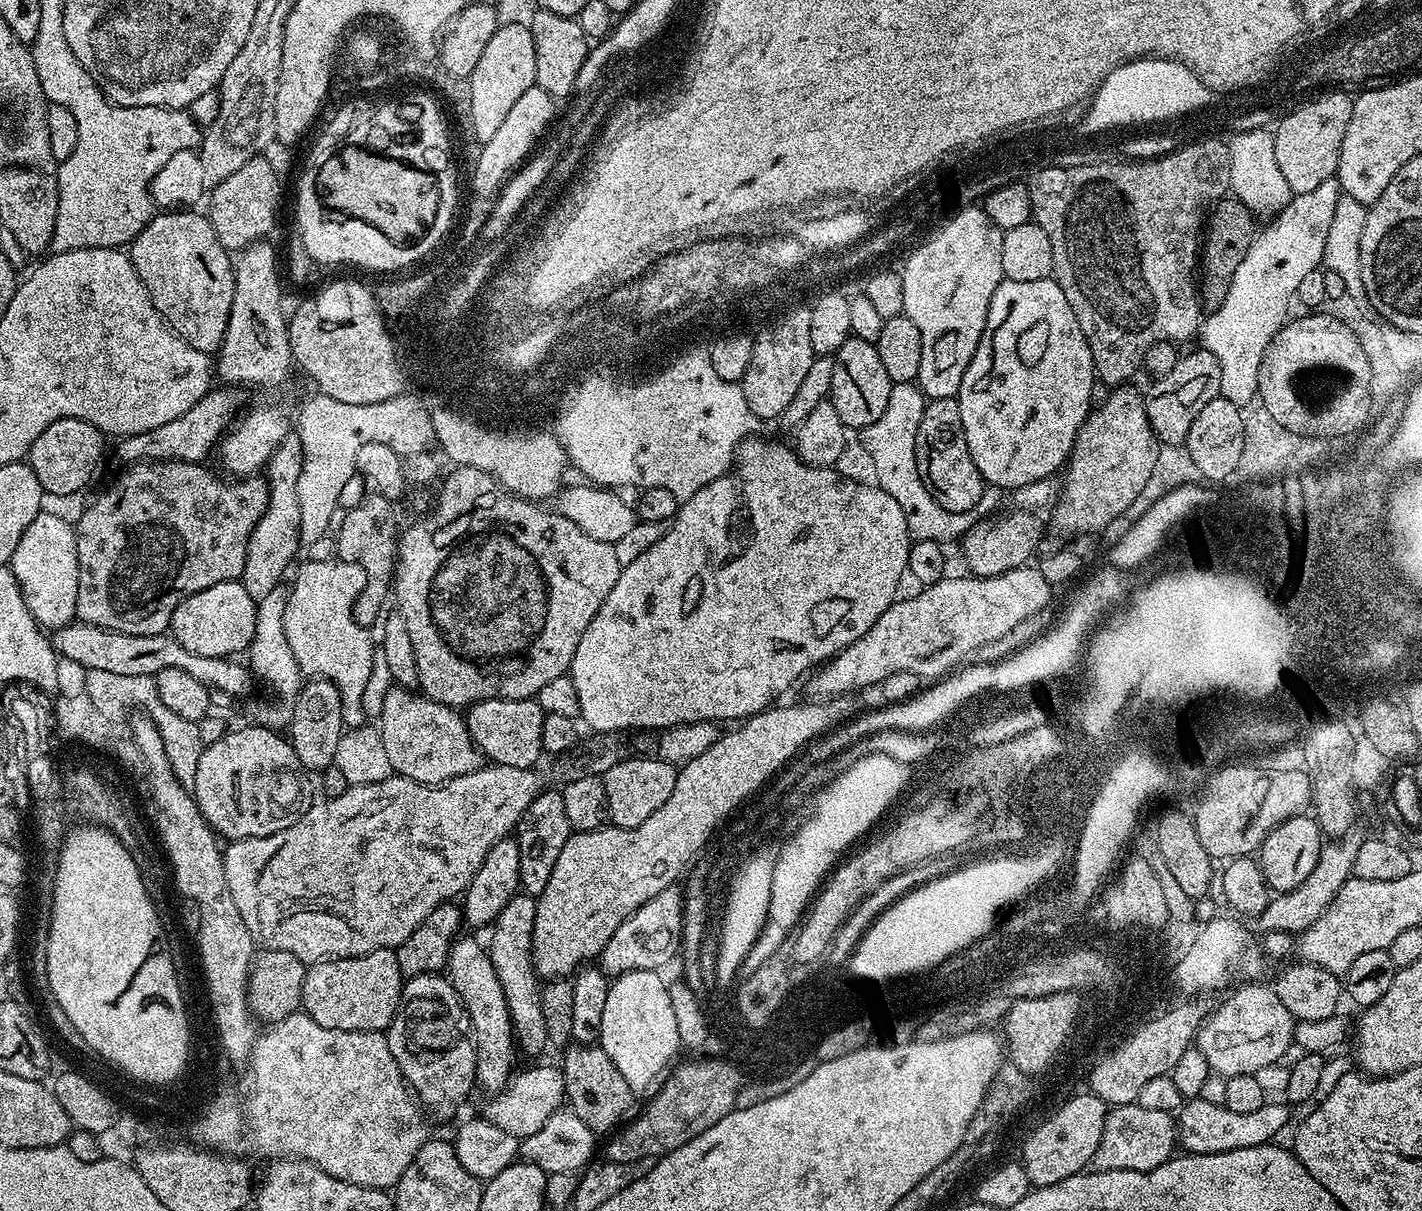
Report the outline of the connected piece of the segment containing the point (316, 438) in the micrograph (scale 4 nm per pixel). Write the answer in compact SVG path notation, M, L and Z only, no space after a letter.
M316 394L301 406L300 421L295 421L294 428L302 442L302 474L298 477L300 543L307 546L329 535L332 515L340 504L344 487L351 482L352 475L357 475L358 450L366 442L387 444L396 440L392 448L404 458L404 400L396 396L377 404L351 404Z

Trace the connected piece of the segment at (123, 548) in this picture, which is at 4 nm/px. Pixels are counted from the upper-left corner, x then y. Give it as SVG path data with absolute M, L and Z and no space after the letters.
M142 460L139 462L132 462L127 465L128 468L112 485L109 486L105 492L100 492L92 500L92 505L85 510L80 516L80 521L75 521L74 527L76 529L76 549L78 550L78 566L80 567L80 577L78 578L78 602L76 603L76 620L82 624L93 624L99 628L106 630L114 630L118 634L158 634L165 635L171 629L172 615L174 610L178 610L178 606L186 598L190 598L194 594L198 594L202 590L206 590L210 586L214 586L218 582L230 582L231 580L240 580L244 574L244 567L246 566L246 550L250 542L250 534L258 526L258 522L262 518L262 514L266 514L266 506L268 505L268 482L263 475L257 474L255 476L246 476L243 478L225 478L223 475L215 476L210 469L204 468L203 463L191 464L185 460Z

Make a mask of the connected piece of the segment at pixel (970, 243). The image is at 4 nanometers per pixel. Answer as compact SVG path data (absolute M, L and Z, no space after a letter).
M983 207L964 208L956 212L925 244L920 244L908 256L904 270L899 273L902 282L903 315L918 326L922 338L922 366L916 380L928 400L959 397L962 374L978 350L982 330L986 326L986 314L990 310L990 298L1004 281L1002 270L1002 238L1004 232L984 213Z

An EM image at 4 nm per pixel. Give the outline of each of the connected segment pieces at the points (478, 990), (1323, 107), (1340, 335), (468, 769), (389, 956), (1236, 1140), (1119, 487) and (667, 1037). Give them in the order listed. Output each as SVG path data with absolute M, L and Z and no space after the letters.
M467 934L457 937L452 944L446 970L455 992L472 1020L477 1083L482 1088L484 1086L490 1090L489 1092L503 1091L512 1076L511 1068L516 1056L514 1052L516 1036L505 991L498 981L498 974L495 973L494 964L490 961L485 945L468 937Z
M1339 90L1325 92L1325 96L1308 100L1286 113L1274 128L1274 158L1294 194L1318 190L1338 170L1338 154L1342 154L1342 138L1346 138L1346 126L1350 126L1353 97Z
M1324 310L1304 315L1308 316L1289 319L1270 342L1260 367L1259 403L1294 434L1332 438L1361 431L1365 427L1364 412L1368 409L1368 382L1371 380L1371 369L1365 364L1366 354L1358 338L1339 317Z
M394 686L387 692L382 714L378 718L378 729L393 773L419 784L443 784L462 774L472 773L484 762L483 753L468 732L465 717L457 709L446 707L422 694L415 694L411 689Z
M383 948L382 950L374 950L367 952L364 956L346 956L343 958L329 958L321 960L309 967L304 974L302 982L302 1008L307 1012L310 1018L314 1018L314 1022L318 1022L318 1026L326 1026L330 1030L350 1030L351 1032L384 1032L392 1024L392 1020L396 1017L396 1010L400 1006L400 991L404 988L405 975L400 971L398 966L398 958L395 951L391 948Z
M1189 1099L1178 1112L1178 1144L1188 1154L1214 1154L1271 1144L1278 1130L1290 1122L1287 1103L1265 1102L1258 1110L1250 1110L1250 1114L1234 1114L1234 1110L1225 1108L1223 1103L1204 1099Z
M1120 386L1109 392L1112 393L1101 404L1099 401L1098 407L1088 413L1084 424L1078 430L1072 452L1063 469L1064 484L1062 480L1062 487L1058 492L1059 499L1051 509L1052 524L1060 532L1103 533L1110 522L1125 515L1130 509L1130 504L1137 501L1139 494L1145 489L1146 482L1150 480L1154 462L1158 459L1161 445L1148 421L1144 396L1136 393L1132 386Z
M659 971L654 972L627 972L625 976L615 977L609 983L606 994L606 1011L602 1013L602 1030L600 1031L599 1047L610 1054L610 1062L618 1066L622 1078L630 1082L630 1090L638 1094L652 1083L659 1081L669 1071L670 1065L677 1059L676 1051L681 1051L682 1045L678 1038L678 1022L674 1020L674 1006L670 1004L669 985Z

